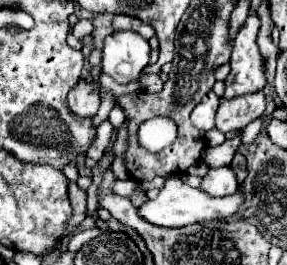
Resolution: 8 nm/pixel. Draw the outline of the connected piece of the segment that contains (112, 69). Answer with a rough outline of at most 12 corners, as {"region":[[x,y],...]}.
{"region":[[134,30],[104,38],[102,72],[130,84],[150,46]]}

